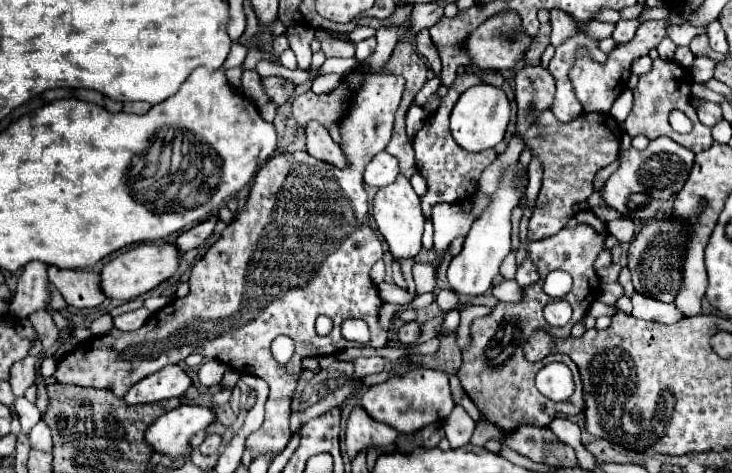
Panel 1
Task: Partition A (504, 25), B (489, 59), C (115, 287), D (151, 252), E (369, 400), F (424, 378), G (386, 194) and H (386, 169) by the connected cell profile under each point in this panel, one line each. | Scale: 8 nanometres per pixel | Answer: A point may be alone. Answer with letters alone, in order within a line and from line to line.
A B
C D
E F
G
H

